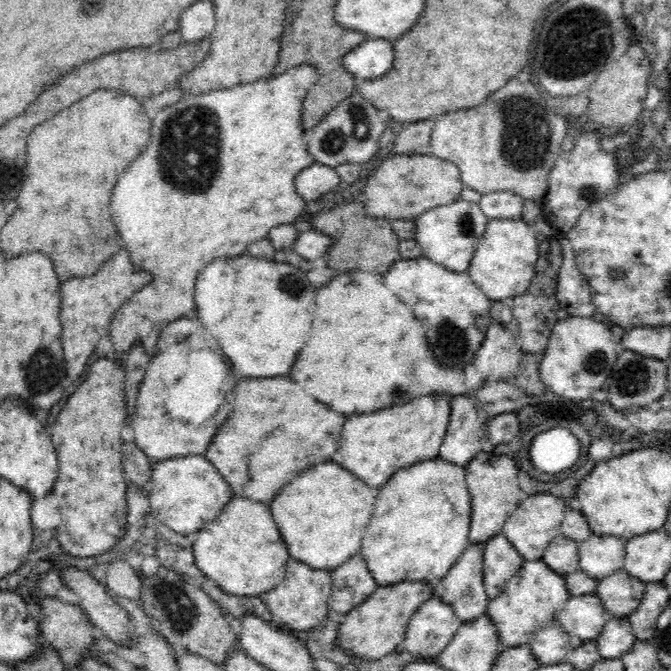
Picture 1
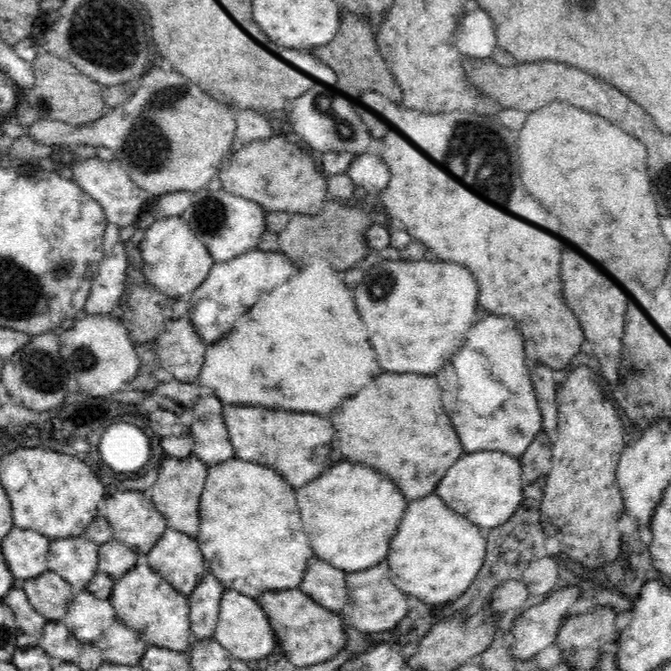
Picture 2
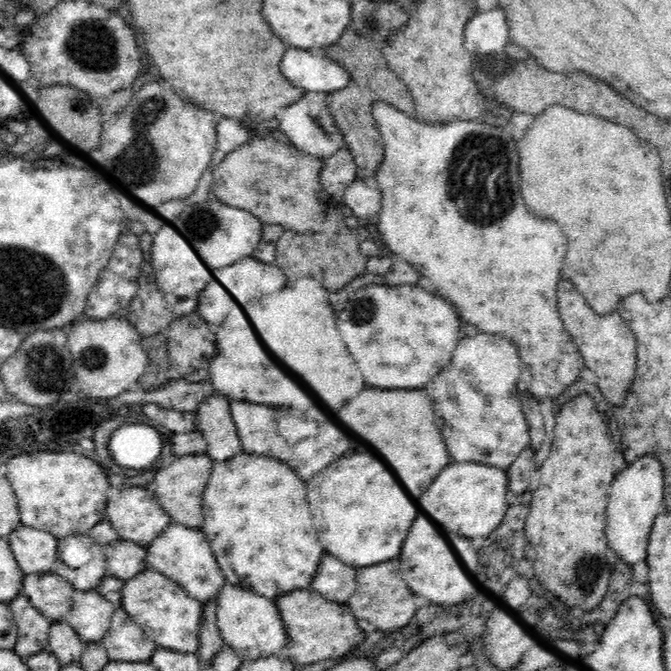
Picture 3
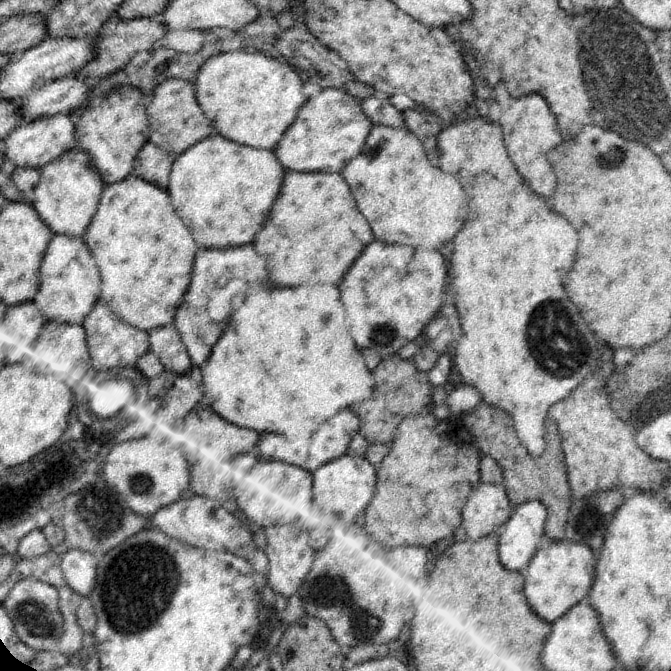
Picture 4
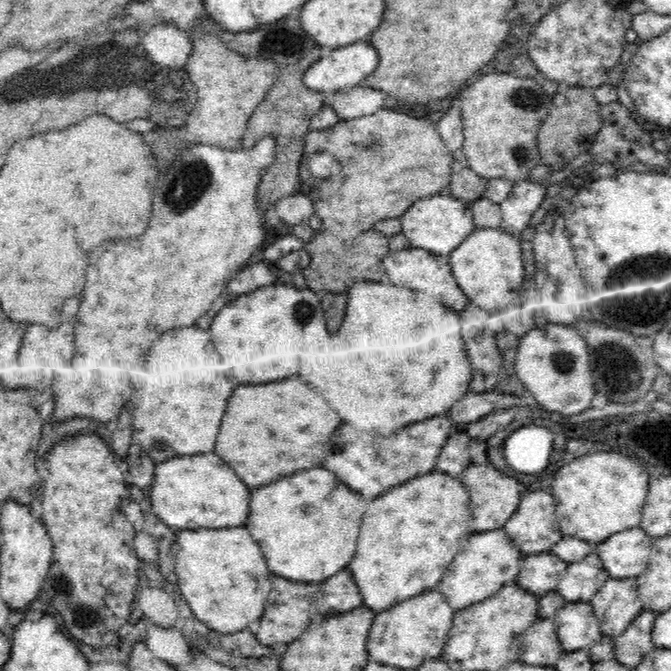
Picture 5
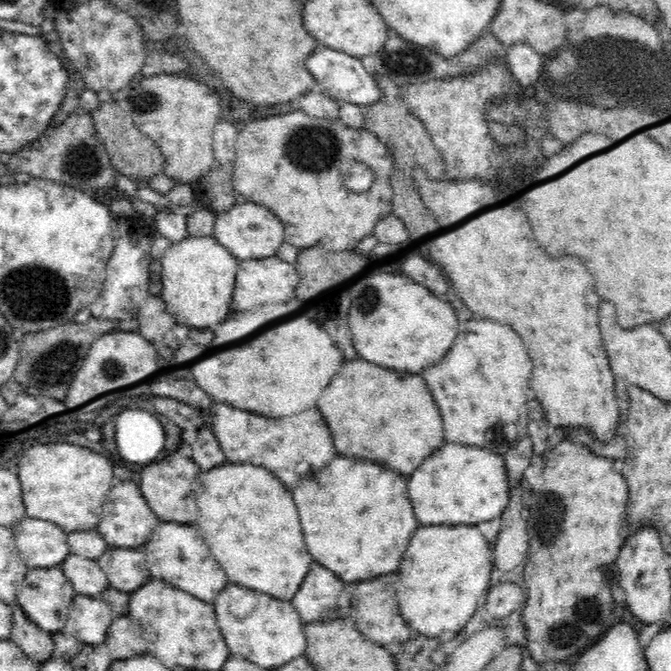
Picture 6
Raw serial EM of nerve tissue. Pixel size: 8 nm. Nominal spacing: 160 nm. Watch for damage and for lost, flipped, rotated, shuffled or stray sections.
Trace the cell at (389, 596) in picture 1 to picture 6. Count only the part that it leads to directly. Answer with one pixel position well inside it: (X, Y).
(338, 649)

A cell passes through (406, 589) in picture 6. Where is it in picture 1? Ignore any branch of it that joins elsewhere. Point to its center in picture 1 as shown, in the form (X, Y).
(244, 554)

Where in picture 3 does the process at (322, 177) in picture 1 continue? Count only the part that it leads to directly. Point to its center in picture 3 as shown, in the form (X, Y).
(365, 202)

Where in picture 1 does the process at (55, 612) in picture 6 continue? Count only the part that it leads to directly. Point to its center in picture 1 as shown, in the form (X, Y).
(620, 595)

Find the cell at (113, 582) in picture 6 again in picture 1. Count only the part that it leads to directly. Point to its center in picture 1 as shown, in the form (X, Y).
(561, 557)

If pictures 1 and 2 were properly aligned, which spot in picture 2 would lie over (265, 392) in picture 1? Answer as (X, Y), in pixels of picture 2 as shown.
(408, 388)

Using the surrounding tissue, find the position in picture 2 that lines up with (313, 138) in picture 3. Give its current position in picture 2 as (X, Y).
(327, 122)

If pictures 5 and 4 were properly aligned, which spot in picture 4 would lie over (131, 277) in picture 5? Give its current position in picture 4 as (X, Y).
(528, 231)

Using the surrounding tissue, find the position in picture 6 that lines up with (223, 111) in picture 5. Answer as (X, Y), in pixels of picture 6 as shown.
(456, 120)

